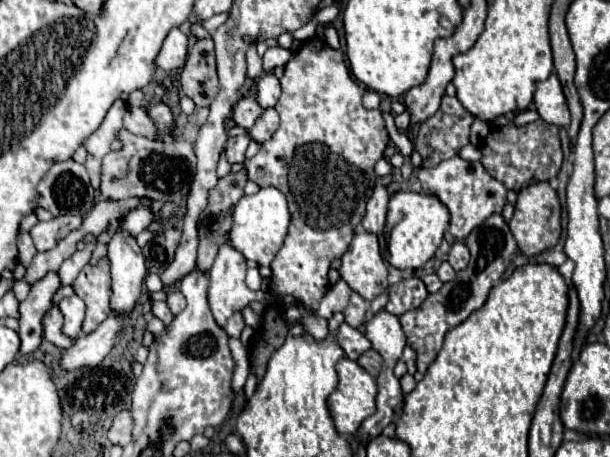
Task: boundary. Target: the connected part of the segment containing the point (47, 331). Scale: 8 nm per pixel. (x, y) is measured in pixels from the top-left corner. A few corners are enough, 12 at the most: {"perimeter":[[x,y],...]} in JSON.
{"perimeter":[[52,304],[46,312],[44,338],[58,348],[68,348],[74,340],[60,332],[60,308]]}

